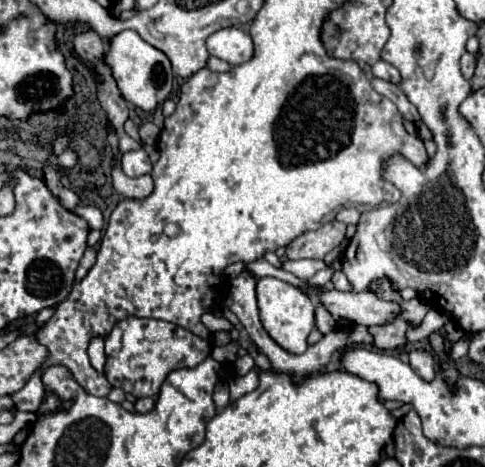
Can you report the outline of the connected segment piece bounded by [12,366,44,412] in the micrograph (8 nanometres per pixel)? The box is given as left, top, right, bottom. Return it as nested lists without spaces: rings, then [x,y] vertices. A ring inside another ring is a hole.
[[[44,366],[28,380],[28,384],[16,392],[12,396],[14,404],[18,410],[28,410],[28,412],[36,412],[40,402],[42,402],[42,396],[44,396],[44,384],[42,384],[42,372],[44,372]]]

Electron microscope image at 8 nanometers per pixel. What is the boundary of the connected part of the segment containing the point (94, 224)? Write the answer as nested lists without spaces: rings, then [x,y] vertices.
[[[78,204],[72,212],[76,216],[80,216],[80,218],[84,218],[88,222],[90,230],[102,230],[104,220],[102,220],[102,212],[96,206],[92,206],[92,204]]]

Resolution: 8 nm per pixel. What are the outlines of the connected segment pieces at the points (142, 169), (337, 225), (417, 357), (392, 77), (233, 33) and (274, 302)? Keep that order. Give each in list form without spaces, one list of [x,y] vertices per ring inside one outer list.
[[[138,148],[138,150],[122,154],[122,170],[126,176],[136,178],[142,174],[148,174],[152,170],[152,162],[150,162],[148,154],[142,148]]]
[[[332,220],[320,226],[318,230],[304,232],[298,238],[294,238],[286,248],[286,256],[290,260],[300,260],[300,258],[322,260],[330,250],[334,250],[344,240],[344,234],[346,234],[344,222]]]
[[[412,350],[412,352],[410,352],[410,366],[412,366],[414,372],[416,372],[422,380],[426,380],[426,382],[434,380],[434,376],[436,376],[436,370],[434,370],[434,358],[432,358],[430,352]]]
[[[378,60],[378,62],[372,66],[372,72],[374,72],[374,76],[378,76],[378,78],[382,78],[382,80],[388,80],[388,82],[394,82],[394,84],[400,82],[400,72],[398,72],[392,64],[388,64],[388,62],[384,62],[384,60]]]
[[[234,26],[222,28],[214,34],[210,34],[206,38],[206,48],[212,56],[226,60],[230,66],[242,64],[242,62],[250,60],[250,56],[254,54],[254,46],[252,46],[250,36]]]
[[[260,278],[258,280],[258,308],[264,330],[270,338],[290,354],[302,354],[308,348],[308,334],[314,330],[314,302],[300,288],[286,284],[278,278]]]

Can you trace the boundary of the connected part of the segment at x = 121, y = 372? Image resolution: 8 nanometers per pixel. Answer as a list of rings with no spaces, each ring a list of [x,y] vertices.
[[[124,318],[114,324],[114,328],[104,338],[106,366],[104,376],[116,388],[122,388],[126,394],[136,398],[152,396],[156,398],[162,386],[162,380],[174,368],[194,368],[206,356],[210,356],[210,342],[196,336],[194,332],[154,318]]]

